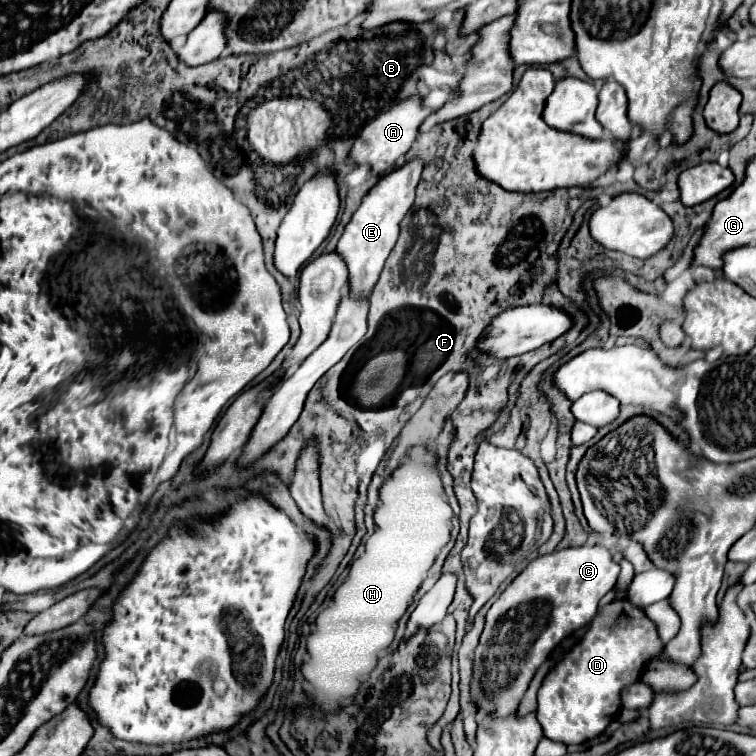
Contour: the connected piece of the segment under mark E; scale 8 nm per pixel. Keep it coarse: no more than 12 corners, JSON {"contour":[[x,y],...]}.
{"contour":[[424,170],[382,174],[336,250],[354,294],[370,294]]}

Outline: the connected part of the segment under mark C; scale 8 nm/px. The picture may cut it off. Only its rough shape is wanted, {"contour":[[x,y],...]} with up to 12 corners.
{"contour":[[572,546],[486,614],[480,714],[518,710],[536,668],[594,618],[620,564]]}

